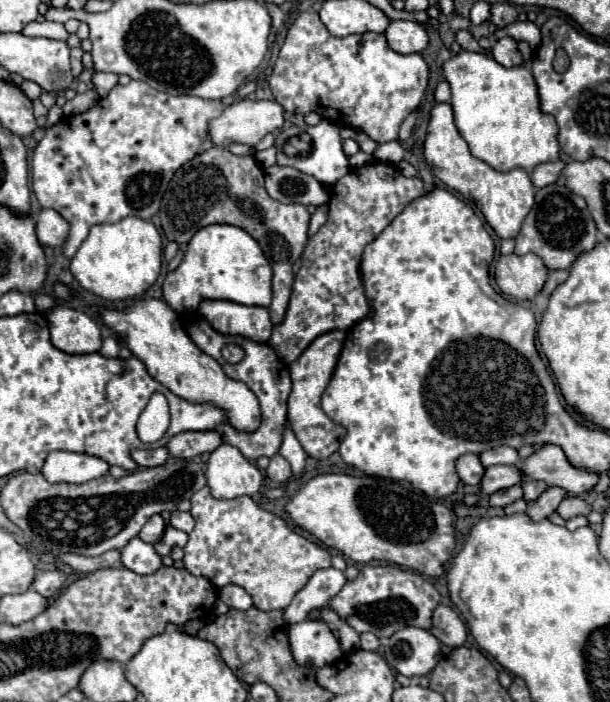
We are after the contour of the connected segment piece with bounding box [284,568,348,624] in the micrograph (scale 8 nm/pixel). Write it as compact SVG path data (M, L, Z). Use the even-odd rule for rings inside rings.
M324 568L318 570L306 584L306 588L302 588L294 600L290 602L290 606L284 608L284 620L288 624L296 624L302 622L310 610L322 608L324 604L330 602L330 598L334 598L342 586L346 584L346 576L344 572L336 570L336 568Z

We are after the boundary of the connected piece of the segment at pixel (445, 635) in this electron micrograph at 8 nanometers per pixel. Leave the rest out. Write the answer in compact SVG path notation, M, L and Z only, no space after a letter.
M438 606L434 610L432 616L432 630L430 630L440 644L450 646L450 648L458 648L466 642L466 626L460 620L460 616L450 608L450 606Z

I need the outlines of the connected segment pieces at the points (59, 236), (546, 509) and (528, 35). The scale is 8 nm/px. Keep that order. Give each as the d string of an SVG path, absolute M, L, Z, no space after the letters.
M42 210L36 218L36 236L42 246L60 246L68 236L68 222L56 210Z
M550 486L538 500L534 502L528 502L528 516L532 520L542 520L542 518L548 518L556 508L558 504L564 500L568 492L564 488L558 488L558 486Z
M514 22L506 28L497 29L493 34L493 39L498 40L504 36L512 36L514 40L524 40L530 44L530 48L538 48L538 44L540 44L540 30L538 30L538 26L534 26L530 22Z

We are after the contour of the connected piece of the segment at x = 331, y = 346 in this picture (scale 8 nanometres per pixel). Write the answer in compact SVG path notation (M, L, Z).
M340 330L326 332L326 334L318 336L302 352L302 356L290 364L292 394L288 398L288 422L290 422L290 428L296 434L298 442L306 450L306 454L316 460L322 460L322 458L328 458L330 454L334 454L338 450L342 438L346 436L346 430L342 426L334 424L320 408L320 398L332 378L334 366L338 362L340 350L342 350L342 342L344 342L344 332L340 332Z

